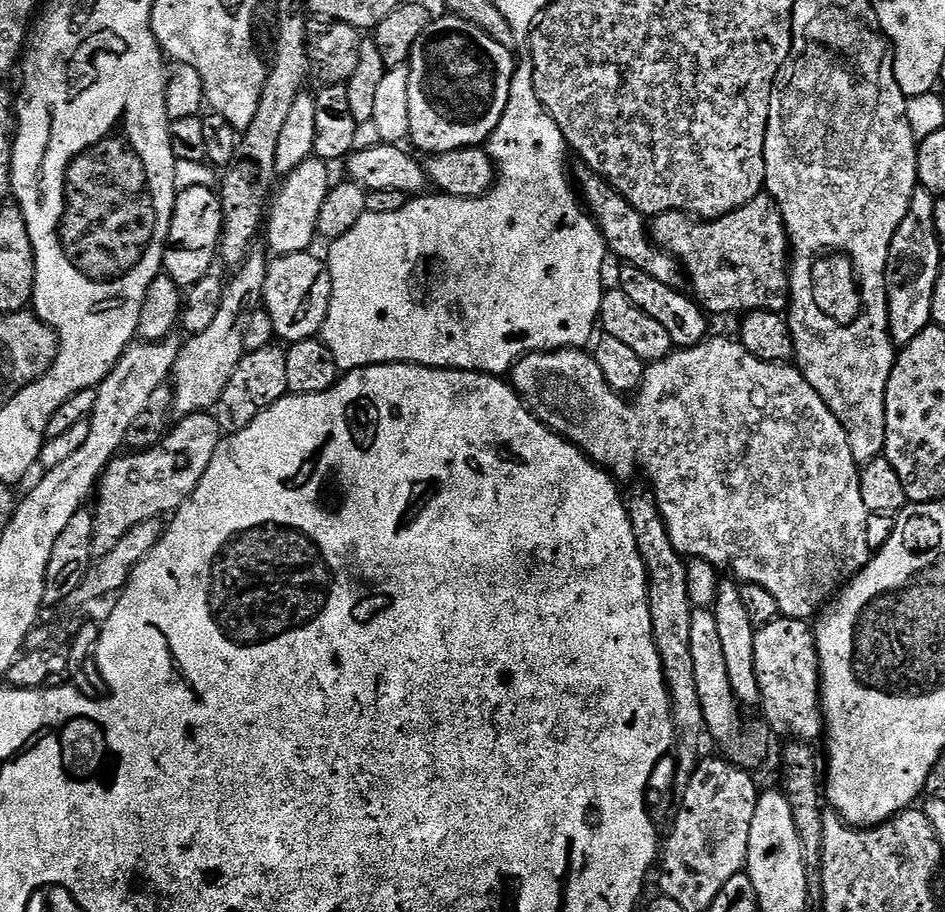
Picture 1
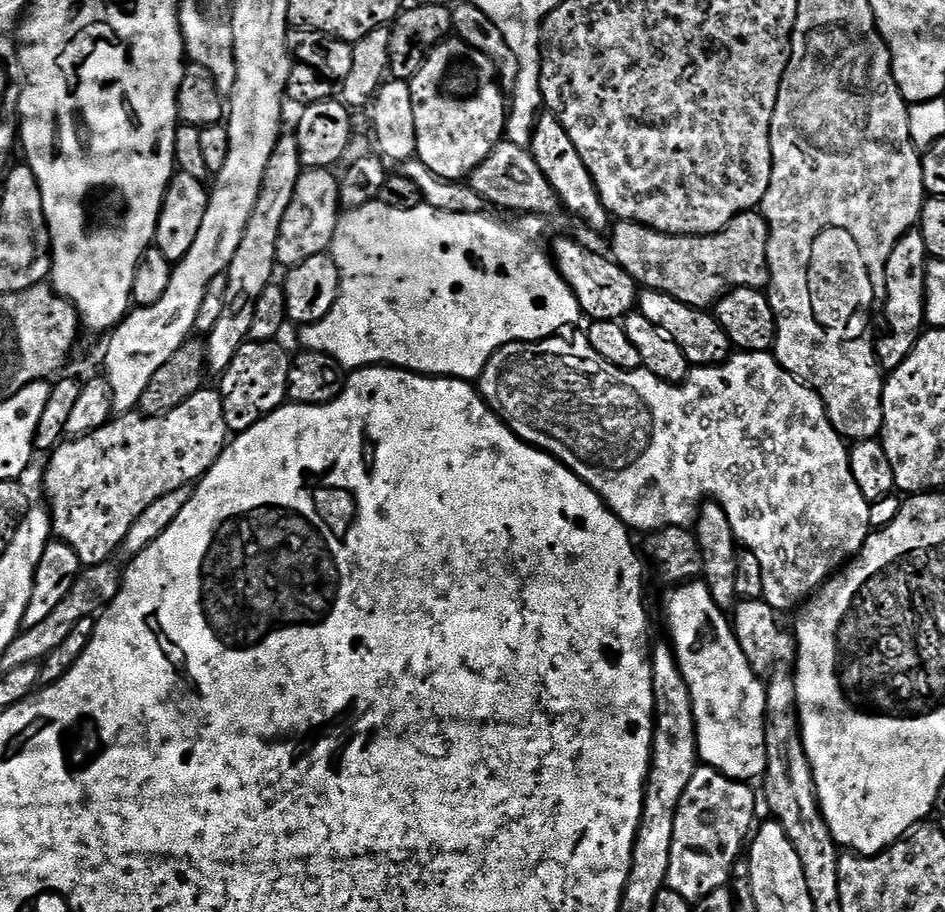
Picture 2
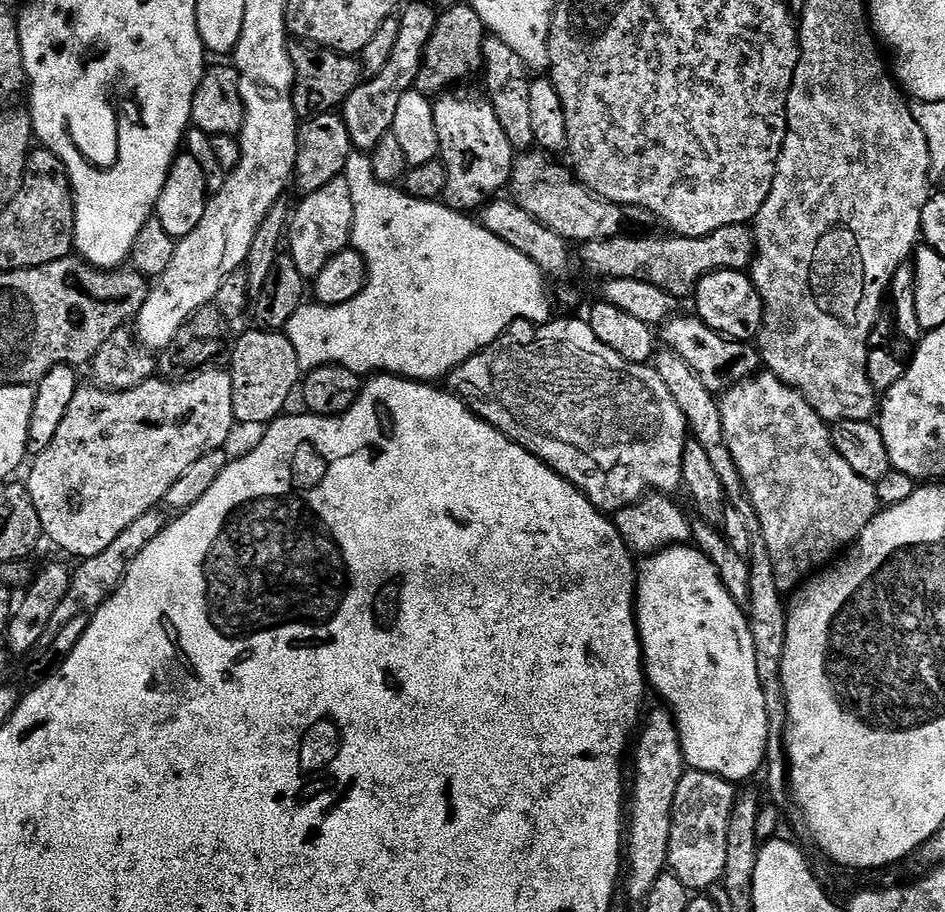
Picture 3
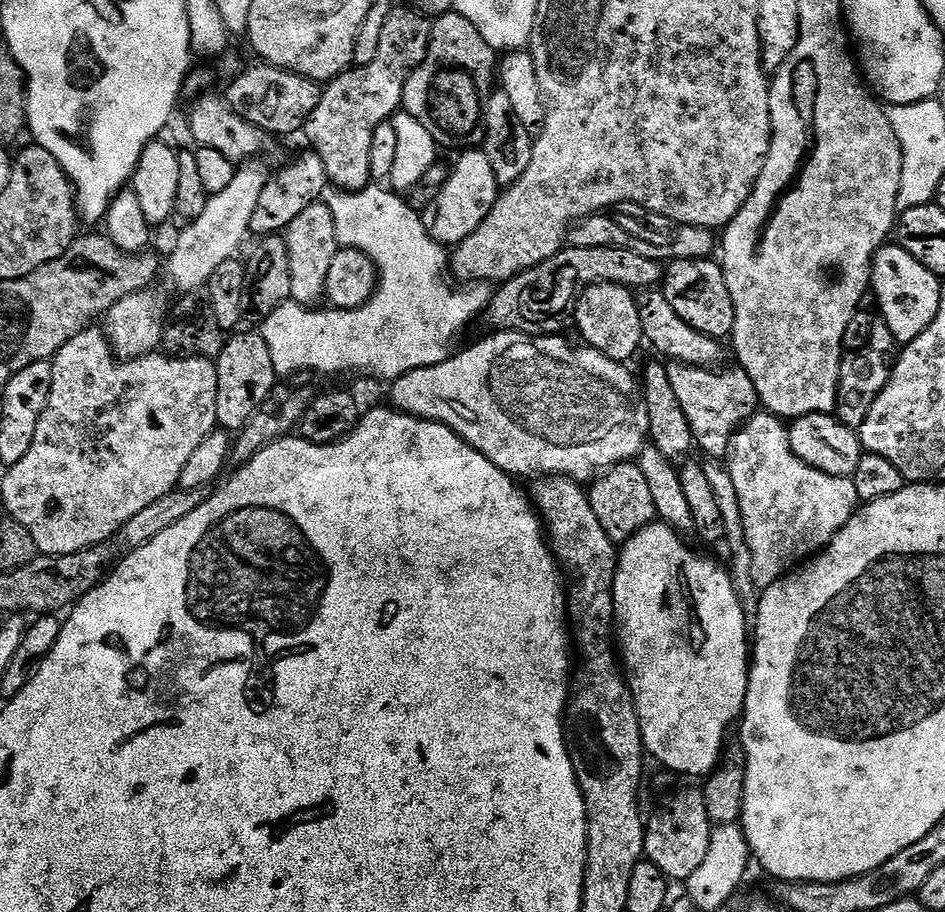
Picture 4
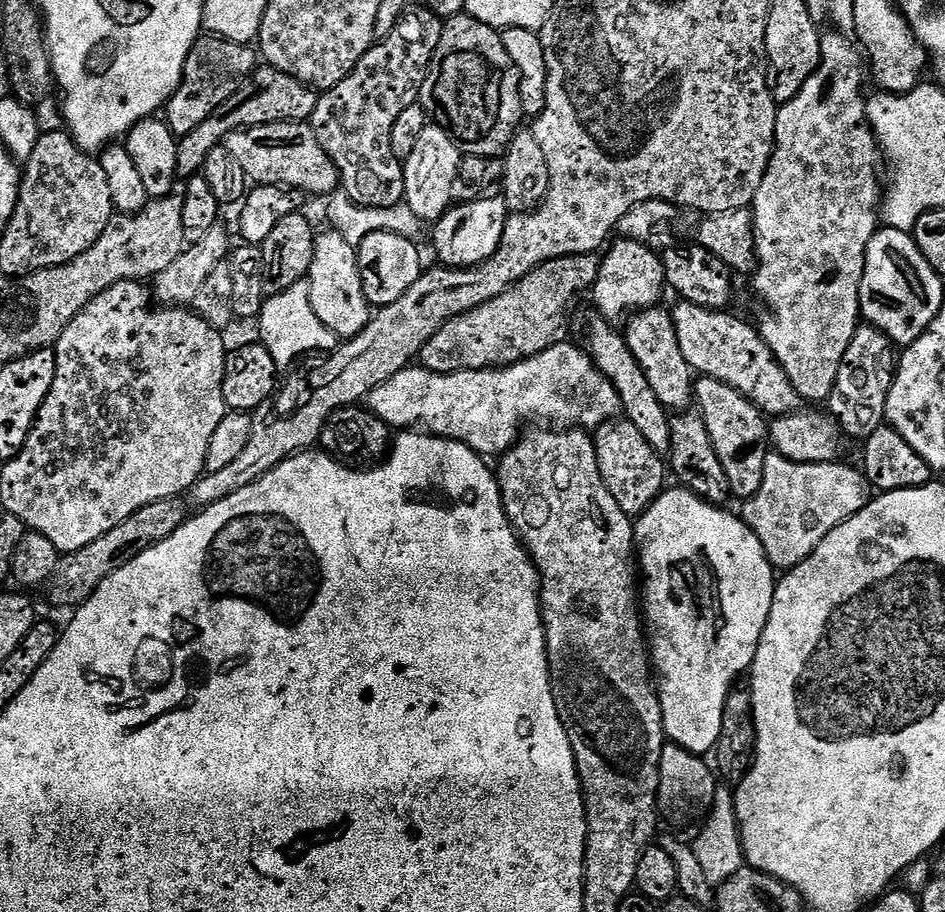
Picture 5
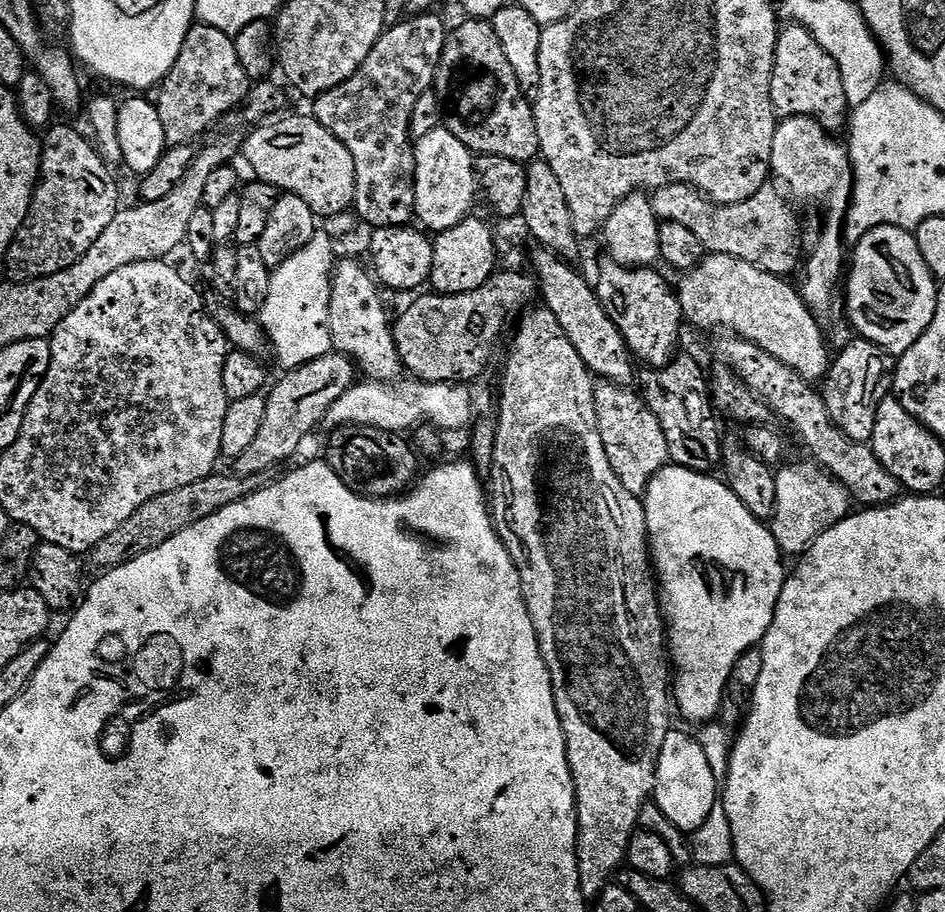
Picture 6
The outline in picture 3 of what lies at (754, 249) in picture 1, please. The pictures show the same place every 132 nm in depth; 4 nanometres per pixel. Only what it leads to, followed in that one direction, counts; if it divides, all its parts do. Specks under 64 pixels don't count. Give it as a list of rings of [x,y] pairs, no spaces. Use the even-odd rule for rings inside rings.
[[[735,224],[726,226],[722,230],[714,230],[709,236],[678,236],[673,235],[672,240],[656,240],[654,238],[636,238],[621,234],[614,239],[595,240],[581,247],[582,260],[587,270],[600,280],[618,278],[630,278],[634,281],[650,282],[662,290],[666,290],[670,295],[683,298],[691,297],[696,291],[696,283],[702,277],[711,272],[717,272],[723,268],[735,268],[744,270],[751,265],[754,259],[754,232],[751,227]]]

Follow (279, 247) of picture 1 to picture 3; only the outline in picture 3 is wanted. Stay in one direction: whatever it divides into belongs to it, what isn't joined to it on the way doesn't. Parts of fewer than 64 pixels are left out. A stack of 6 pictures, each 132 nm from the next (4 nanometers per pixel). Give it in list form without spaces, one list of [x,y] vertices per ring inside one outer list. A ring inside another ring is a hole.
[[[344,176],[334,178],[327,186],[322,186],[314,194],[304,196],[301,204],[294,208],[290,216],[290,236],[298,243],[290,249],[290,255],[297,268],[306,278],[315,277],[318,269],[329,256],[337,256],[350,244],[349,232],[354,218],[354,202],[350,198],[350,186]],[[307,240],[317,240],[317,244],[304,244]]]

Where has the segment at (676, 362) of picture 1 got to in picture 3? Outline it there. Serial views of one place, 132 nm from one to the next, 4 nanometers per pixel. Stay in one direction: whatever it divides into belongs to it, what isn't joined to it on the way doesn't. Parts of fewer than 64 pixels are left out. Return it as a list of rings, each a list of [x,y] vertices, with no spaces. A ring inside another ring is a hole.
[[[556,318],[539,327],[526,320],[518,320],[511,324],[507,332],[489,348],[474,354],[466,362],[459,364],[453,372],[448,373],[446,388],[447,391],[459,396],[475,416],[480,416],[486,423],[493,424],[509,440],[521,444],[543,464],[553,468],[558,475],[566,477],[578,491],[588,497],[588,501],[595,508],[599,508],[605,514],[615,514],[623,508],[629,508],[649,495],[650,490],[656,494],[672,494],[675,488],[681,487],[680,463],[684,457],[684,445],[690,436],[685,415],[670,398],[670,390],[666,390],[662,378],[650,374],[648,364],[628,364],[621,356],[615,356],[605,344],[598,342],[596,335],[589,329],[587,319],[559,320]],[[760,374],[737,384],[723,393],[718,403],[724,441],[744,479],[744,490],[752,502],[752,508],[756,511],[756,520],[764,535],[762,543],[772,560],[776,584],[781,593],[791,593],[806,578],[823,569],[837,553],[855,544],[864,527],[876,517],[876,485],[854,474],[854,470],[846,466],[844,459],[832,448],[831,431],[827,423],[816,415],[816,411],[801,398],[799,392],[783,384],[777,376]]]

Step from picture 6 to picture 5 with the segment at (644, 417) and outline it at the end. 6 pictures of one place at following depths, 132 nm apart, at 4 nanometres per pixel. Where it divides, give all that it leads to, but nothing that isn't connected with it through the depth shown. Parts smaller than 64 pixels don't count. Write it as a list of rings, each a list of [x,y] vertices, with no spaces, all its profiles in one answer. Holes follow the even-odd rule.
[[[625,418],[608,420],[601,424],[594,432],[596,445],[596,457],[600,473],[604,479],[606,490],[622,506],[627,516],[638,518],[652,505],[661,492],[665,491],[664,472],[666,476],[666,464],[658,453],[651,448],[636,426]]]

